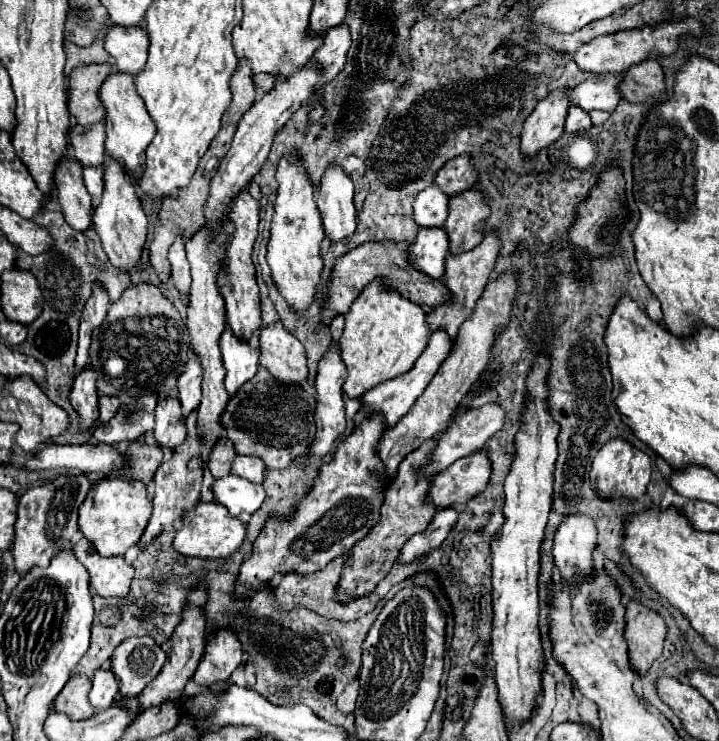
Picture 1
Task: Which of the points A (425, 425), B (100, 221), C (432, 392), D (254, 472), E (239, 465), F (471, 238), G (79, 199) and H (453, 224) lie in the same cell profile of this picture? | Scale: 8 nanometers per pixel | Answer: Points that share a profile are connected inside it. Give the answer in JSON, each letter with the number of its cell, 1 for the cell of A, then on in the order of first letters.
{"A":1,"B":2,"C":1,"D":3,"E":3,"F":4,"G":5,"H":4}

